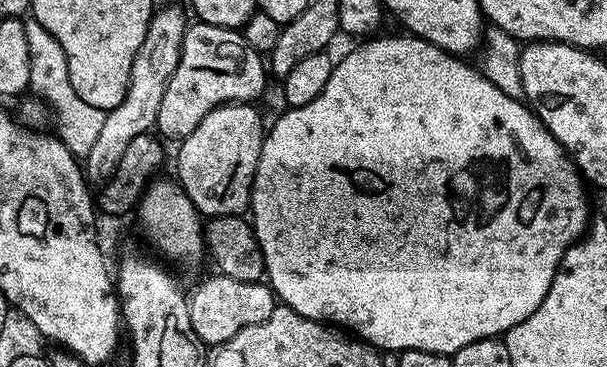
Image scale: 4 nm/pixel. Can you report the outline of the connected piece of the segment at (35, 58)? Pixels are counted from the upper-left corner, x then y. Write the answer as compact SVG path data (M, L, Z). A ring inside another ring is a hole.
M24 20L26 26L26 43L30 49L30 82L29 89L37 97L42 98L45 105L52 104L52 112L60 125L54 128L55 135L70 149L77 158L87 157L90 143L90 128L84 123L88 120L90 109L86 102L77 100L74 94L74 85L70 82L70 66L66 66L66 50L62 50L58 38L46 30L37 20Z

